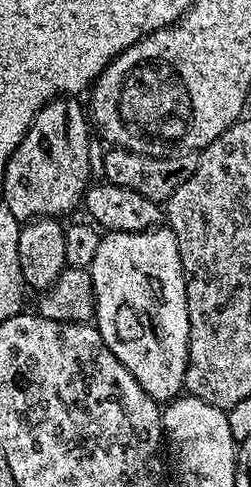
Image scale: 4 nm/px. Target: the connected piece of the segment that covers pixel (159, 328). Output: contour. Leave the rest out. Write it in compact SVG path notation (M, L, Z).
M154 228L143 232L112 232L106 233L99 244L99 252L95 252L95 260L87 268L93 278L93 291L97 301L95 325L103 336L107 348L115 352L115 356L139 380L141 387L146 390L159 404L168 404L182 393L185 384L185 369L189 363L189 313L187 312L187 296L185 295L185 273L181 270L181 257L179 248L172 230L168 228Z

